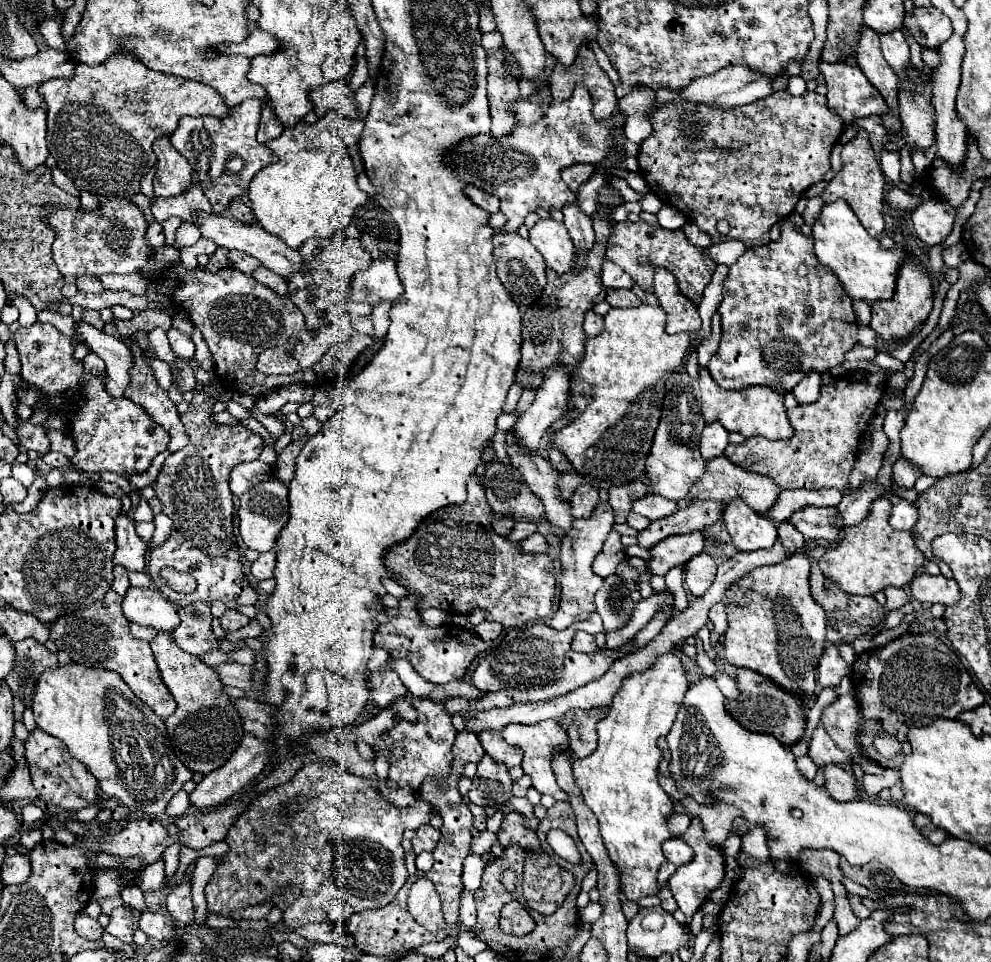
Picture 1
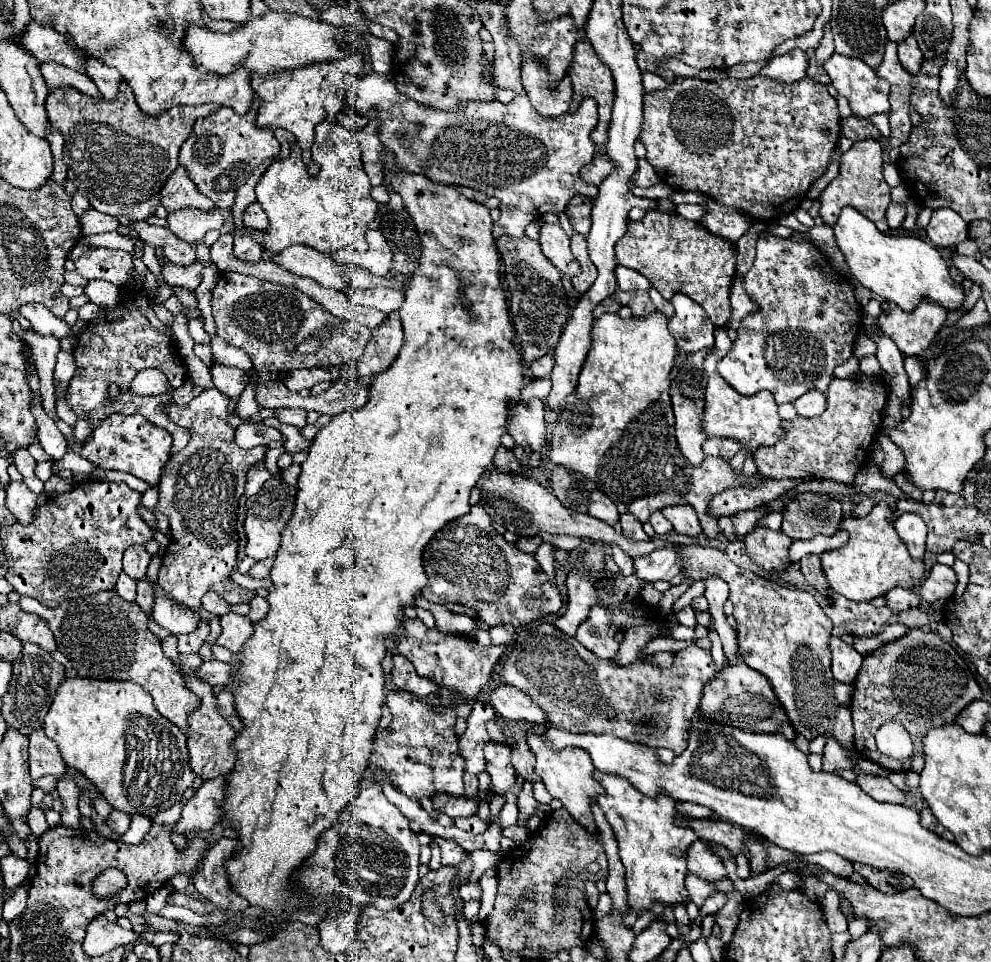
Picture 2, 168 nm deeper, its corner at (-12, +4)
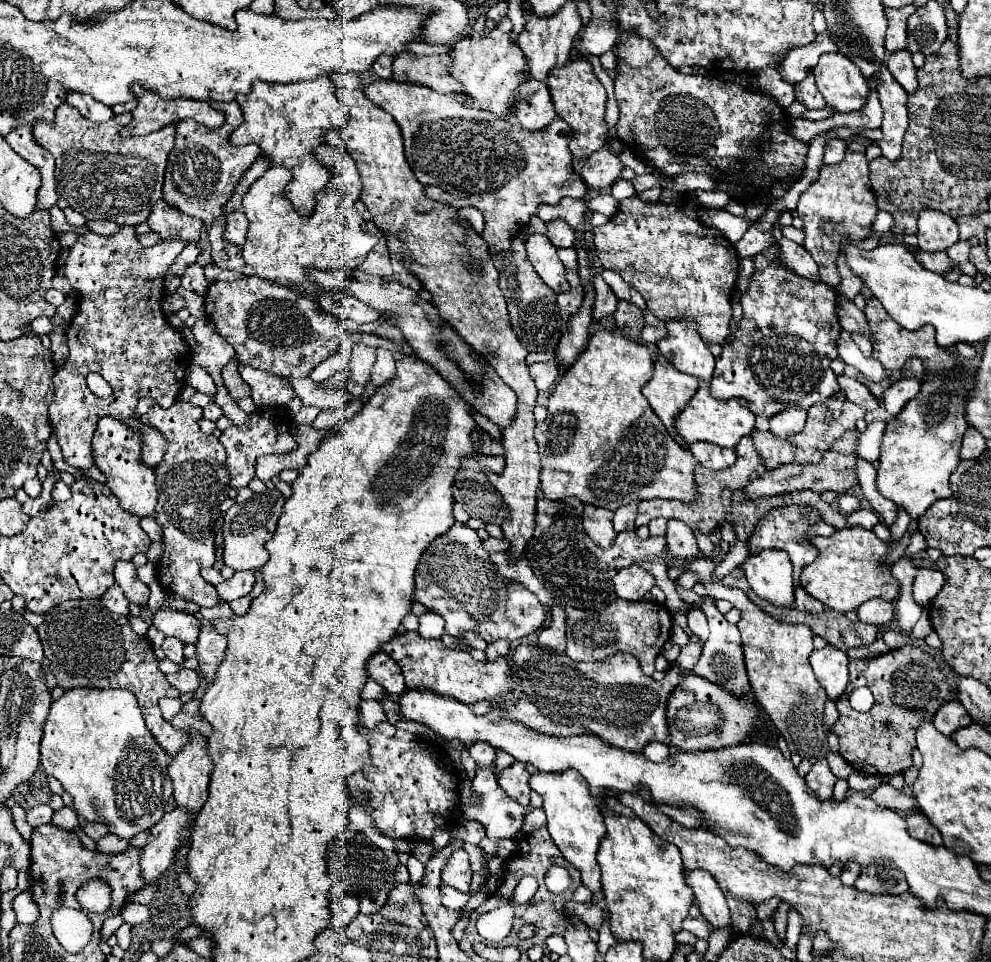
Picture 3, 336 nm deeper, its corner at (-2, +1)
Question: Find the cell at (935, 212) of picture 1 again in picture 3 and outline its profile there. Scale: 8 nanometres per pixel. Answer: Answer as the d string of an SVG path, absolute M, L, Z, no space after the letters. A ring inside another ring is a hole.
M922 210L918 218L918 248L926 252L946 250L958 242L958 224L938 212L938 210Z

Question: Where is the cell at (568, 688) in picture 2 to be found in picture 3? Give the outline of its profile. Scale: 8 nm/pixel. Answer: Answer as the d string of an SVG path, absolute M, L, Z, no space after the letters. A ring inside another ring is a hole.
M520 644L512 658L518 686L538 710L556 724L582 724L610 746L642 752L650 740L670 744L666 724L666 700L682 680L680 670L670 666L662 684L646 676L634 656L610 656L598 662L572 662L568 656L556 656L550 648Z

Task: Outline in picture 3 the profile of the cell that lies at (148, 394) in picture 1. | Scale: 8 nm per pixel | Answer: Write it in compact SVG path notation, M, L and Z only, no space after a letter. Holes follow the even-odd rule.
M123 225L118 232L110 236L86 232L78 234L76 244L68 250L68 258L64 264L64 276L70 286L78 292L78 312L72 318L70 326L66 328L70 356L54 374L56 396L50 404L50 422L58 436L58 444L62 448L64 460L76 468L92 468L94 454L92 454L92 434L98 426L98 420L104 416L116 418L134 432L142 434L142 450L140 460L142 464L156 468L166 452L166 440L162 440L160 432L154 428L146 428L146 424L138 424L134 420L134 410L140 398L152 398L163 408L170 408L176 402L178 393L184 386L186 368L190 366L190 348L186 346L182 334L174 330L160 306L160 298L164 296L162 280L166 270L174 264L178 252L182 252L186 244L178 244L178 240L162 240L156 246L142 246L136 238L135 227ZM90 372L98 372L112 388L112 396L98 398L86 386L86 376Z

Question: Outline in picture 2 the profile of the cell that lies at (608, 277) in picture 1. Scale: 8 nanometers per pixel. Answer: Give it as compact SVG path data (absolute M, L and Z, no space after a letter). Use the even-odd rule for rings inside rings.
M618 265L616 267L616 279L618 279L618 287L622 291L636 291L636 289L642 289L642 291L648 291L650 289L650 283L644 275L640 275L638 271L630 269L630 267L622 267Z

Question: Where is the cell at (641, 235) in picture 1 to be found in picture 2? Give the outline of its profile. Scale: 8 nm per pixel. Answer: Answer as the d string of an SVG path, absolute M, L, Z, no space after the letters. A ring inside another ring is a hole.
M646 211L642 221L630 221L626 235L616 243L616 261L624 267L640 271L654 289L660 291L664 299L672 299L676 291L686 293L698 305L702 305L712 319L714 325L724 327L730 317L730 281L734 279L736 267L736 243L724 241L712 233L708 233L700 223L686 221L676 213L662 213L662 211Z

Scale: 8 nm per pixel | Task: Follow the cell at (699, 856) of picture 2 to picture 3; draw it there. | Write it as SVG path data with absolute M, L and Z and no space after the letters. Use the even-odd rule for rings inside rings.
M688 870L686 882L694 890L700 914L714 926L714 928L728 928L730 926L730 910L726 904L726 896L714 884L714 878L702 870Z

